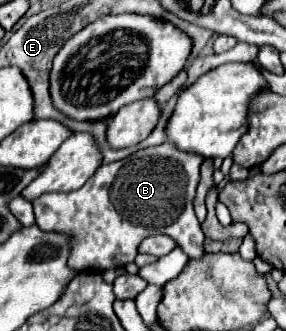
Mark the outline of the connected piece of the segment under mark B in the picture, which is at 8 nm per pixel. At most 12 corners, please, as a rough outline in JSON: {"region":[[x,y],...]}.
{"region":[[171,142],[35,198],[71,236],[71,268],[135,260],[171,236],[203,256],[193,212],[203,156]]}

